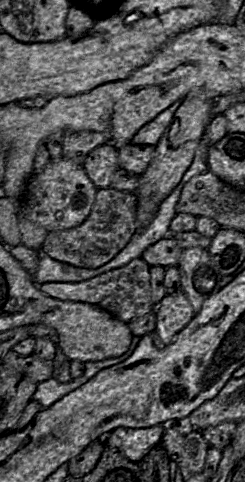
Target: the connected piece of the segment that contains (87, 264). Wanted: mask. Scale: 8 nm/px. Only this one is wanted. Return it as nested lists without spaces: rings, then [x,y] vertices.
[[[107,187],[98,189],[88,217],[80,225],[48,231],[42,250],[55,260],[81,268],[97,268],[123,249],[137,230],[137,198],[132,192]]]

